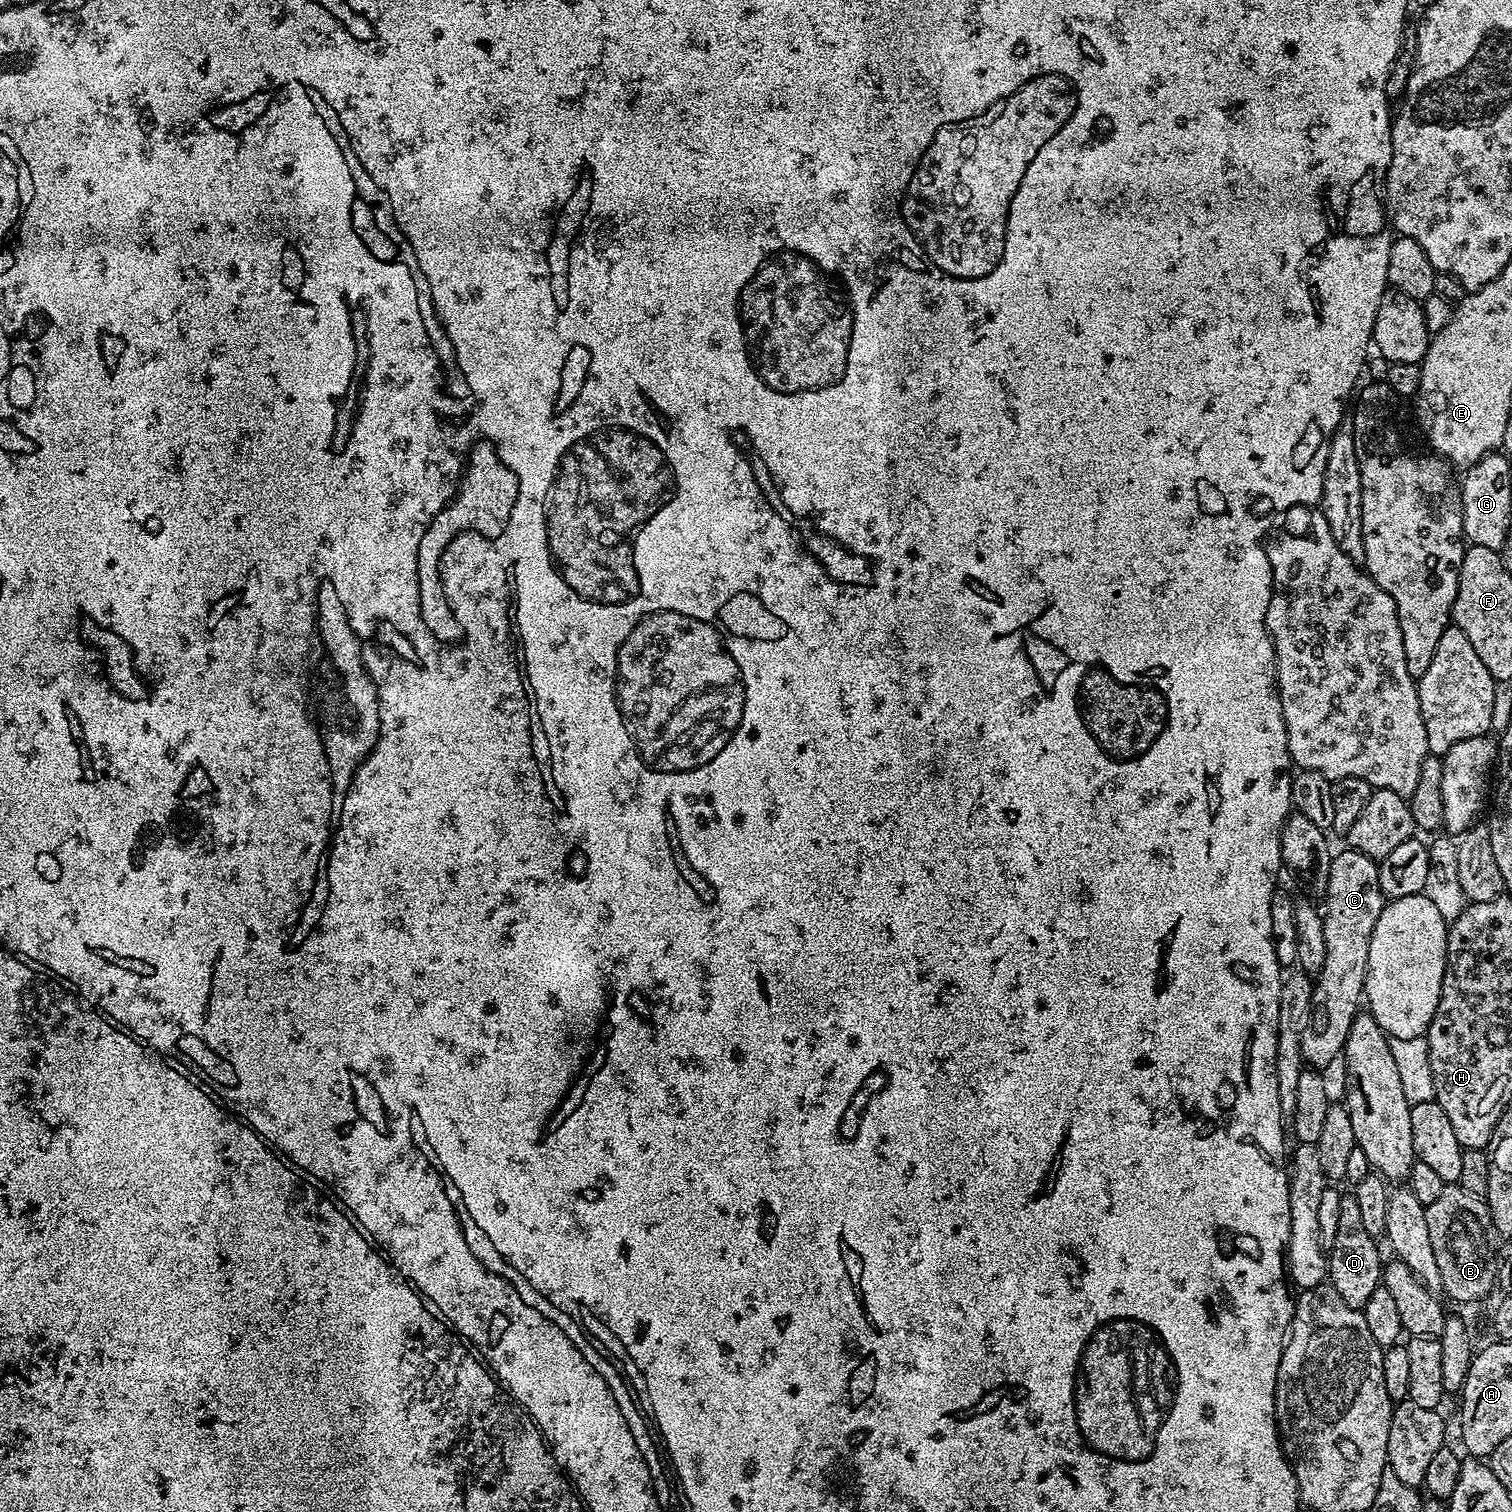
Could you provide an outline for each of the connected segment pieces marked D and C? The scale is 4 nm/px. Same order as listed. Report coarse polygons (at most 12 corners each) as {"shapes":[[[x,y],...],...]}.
{"shapes":[[[1354,1194],[1326,1255],[1330,1287],[1363,1310],[1382,1257]],[[1345,847],[1322,897],[1326,962],[1300,1053],[1344,1051],[1386,903],[1379,863]]]}

